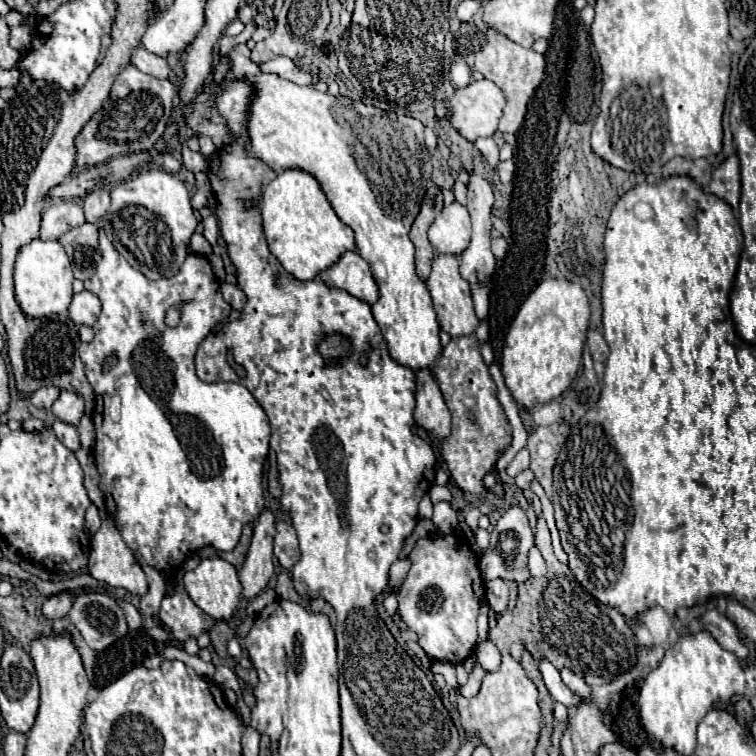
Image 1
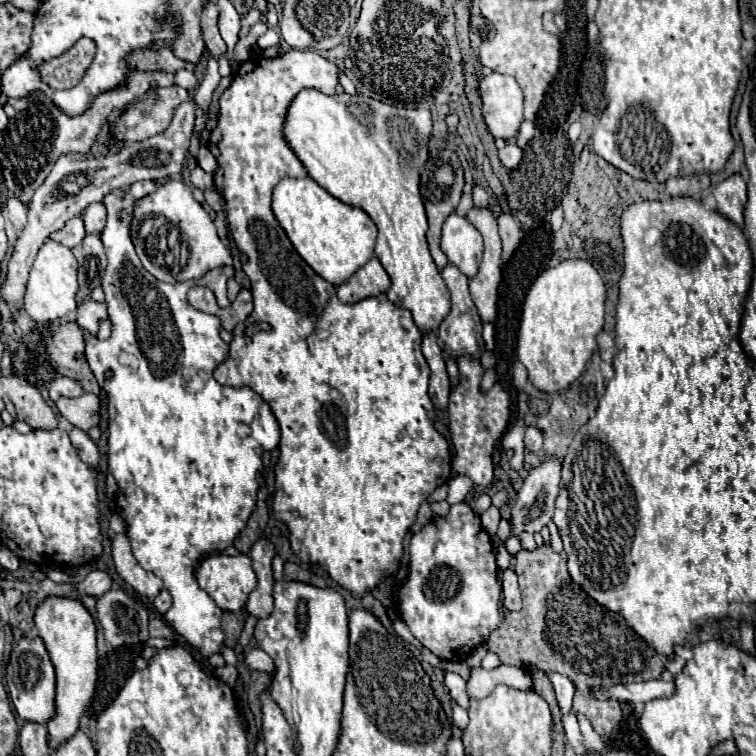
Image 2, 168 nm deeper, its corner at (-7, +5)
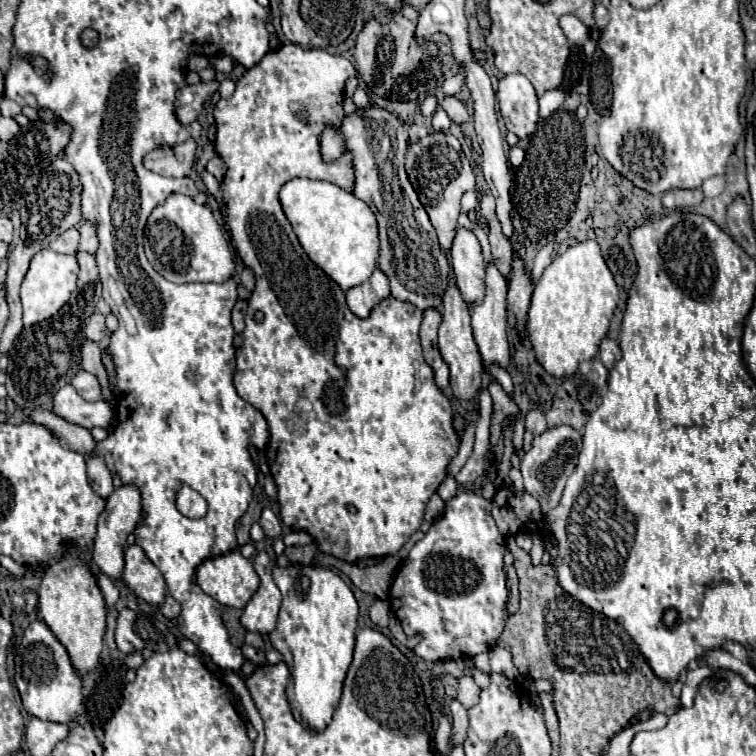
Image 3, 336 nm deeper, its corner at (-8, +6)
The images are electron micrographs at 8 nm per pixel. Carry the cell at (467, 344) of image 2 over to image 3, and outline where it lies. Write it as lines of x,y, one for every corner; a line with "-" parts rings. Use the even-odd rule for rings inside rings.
450,283
444,297
442,297
442,323
438,329
438,349
442,353
442,359
446,361
448,369
450,369
450,387
456,399
466,399
472,401
476,397
476,393
482,387
482,373
484,373
484,363
478,351
478,345
474,341
472,335
472,327
470,327
470,307
464,301
460,289

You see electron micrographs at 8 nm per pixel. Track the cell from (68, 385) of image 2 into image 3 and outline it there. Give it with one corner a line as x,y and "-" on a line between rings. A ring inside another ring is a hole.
80,371
78,375
74,375
72,387
74,387
74,389
78,391
78,395
84,397
86,401
98,401
98,399
100,399
98,379
96,379
94,375
88,375
86,371

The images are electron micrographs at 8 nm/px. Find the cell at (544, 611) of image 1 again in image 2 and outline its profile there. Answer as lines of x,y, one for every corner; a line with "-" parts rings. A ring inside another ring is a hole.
549,544
537,550
519,550
515,554
515,572
519,576
523,608
511,620
509,612
505,612
503,624
491,632
487,648
507,666
525,670
537,666
547,674
559,672
567,676
575,684
571,712
587,716
595,732
607,740
621,722
621,702
599,700
591,696
591,688
659,680
665,670
665,660
627,626
621,614
599,606
573,584
567,562

